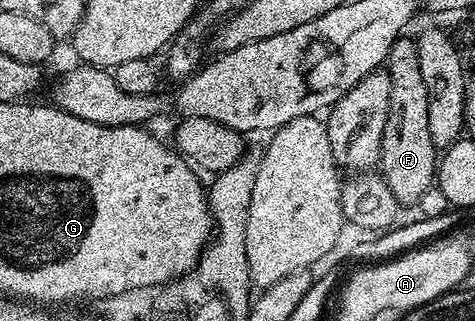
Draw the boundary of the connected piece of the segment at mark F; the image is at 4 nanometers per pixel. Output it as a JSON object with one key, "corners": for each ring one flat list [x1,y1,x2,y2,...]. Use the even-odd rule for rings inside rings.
{"corners":[[403,36,392,44,384,63,390,77,388,120,384,120,384,140,380,144,380,175,400,204,417,204,420,196,436,182,436,151,432,132,428,132,428,88,420,73,418,44,413,37]]}

